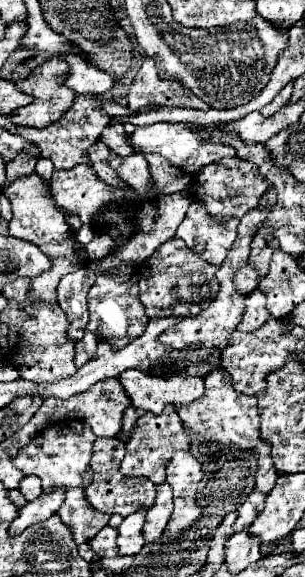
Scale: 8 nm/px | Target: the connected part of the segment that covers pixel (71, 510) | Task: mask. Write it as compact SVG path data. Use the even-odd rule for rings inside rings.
M69 488L65 492L65 500L61 504L61 508L57 510L59 518L63 520L63 524L67 524L71 528L73 540L77 544L89 542L99 528L105 528L109 518L107 514L91 508L91 504L87 504L85 500L85 488Z

